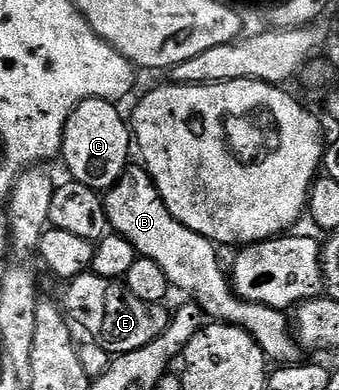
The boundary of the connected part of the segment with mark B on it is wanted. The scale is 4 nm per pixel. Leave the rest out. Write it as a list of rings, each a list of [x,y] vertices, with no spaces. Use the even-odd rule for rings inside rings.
[[[128,166],[122,177],[105,192],[103,204],[107,210],[110,230],[125,237],[125,241],[133,245],[136,256],[157,261],[168,284],[174,290],[176,287],[177,290],[184,291],[187,297],[198,303],[208,320],[232,323],[245,329],[253,337],[253,341],[261,345],[268,360],[276,364],[290,365],[300,362],[301,347],[296,336],[289,330],[288,316],[263,303],[250,303],[236,295],[228,272],[225,267],[223,271],[223,263],[219,260],[220,248],[211,240],[193,233],[193,229],[181,225],[181,221],[177,221],[173,213],[169,213],[146,167]]]

